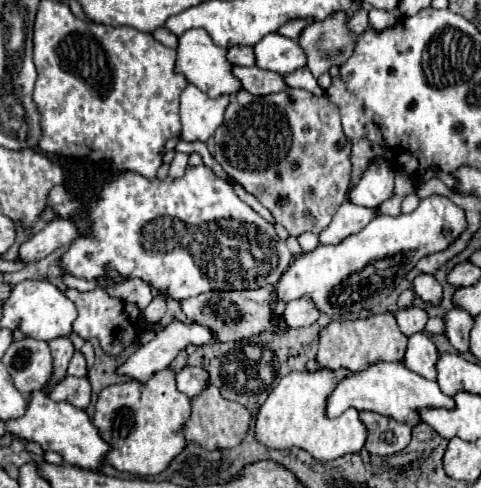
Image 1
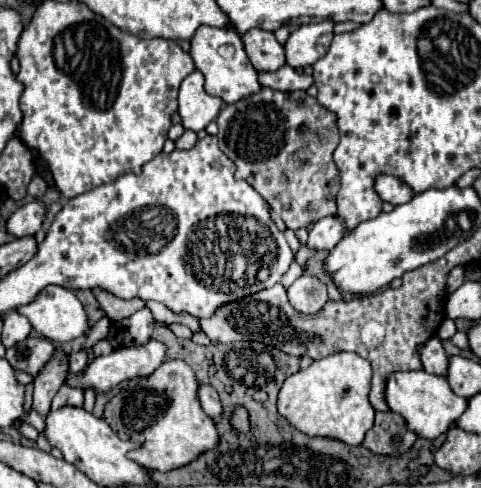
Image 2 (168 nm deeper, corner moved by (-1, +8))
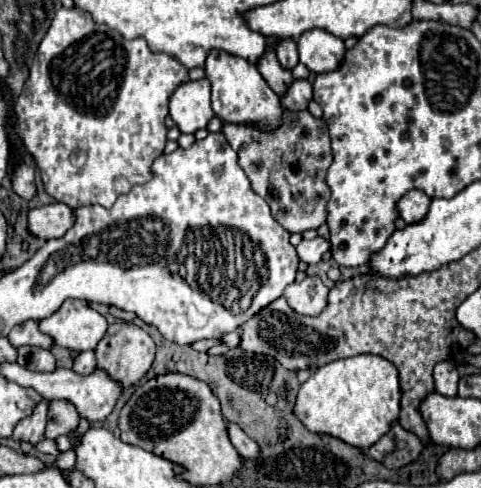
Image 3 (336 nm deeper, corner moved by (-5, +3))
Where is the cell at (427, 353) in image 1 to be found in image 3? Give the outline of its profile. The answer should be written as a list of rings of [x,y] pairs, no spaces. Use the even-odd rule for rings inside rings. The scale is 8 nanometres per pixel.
[[[445,359],[439,361],[433,369],[433,377],[435,377],[435,389],[439,393],[445,395],[457,395],[457,383],[459,383],[459,373],[455,369],[455,361],[453,359]]]

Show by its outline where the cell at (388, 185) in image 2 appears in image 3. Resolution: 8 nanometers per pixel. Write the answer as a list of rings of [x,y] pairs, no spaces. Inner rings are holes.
[[[411,189],[397,201],[397,211],[405,219],[405,223],[417,221],[417,217],[425,217],[425,209],[429,207],[429,201],[431,199],[425,193],[421,193],[419,189]]]

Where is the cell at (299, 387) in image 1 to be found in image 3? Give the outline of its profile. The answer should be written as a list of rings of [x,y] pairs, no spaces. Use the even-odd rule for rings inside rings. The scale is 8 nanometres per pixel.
[[[355,355],[319,367],[299,389],[295,417],[311,431],[337,437],[357,449],[369,449],[399,417],[399,377],[393,363],[377,355]]]

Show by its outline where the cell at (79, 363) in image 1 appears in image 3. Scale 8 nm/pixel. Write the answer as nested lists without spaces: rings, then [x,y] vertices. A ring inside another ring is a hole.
[[[83,351],[73,361],[73,371],[79,373],[79,375],[89,375],[89,373],[95,371],[95,367],[97,367],[97,361],[95,361],[95,353],[93,351]]]

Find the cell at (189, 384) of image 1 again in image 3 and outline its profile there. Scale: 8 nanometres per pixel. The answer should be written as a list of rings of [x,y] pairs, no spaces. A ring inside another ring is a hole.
[[[231,421],[227,423],[227,435],[229,435],[233,447],[239,451],[241,457],[255,459],[259,455],[259,445],[251,437],[247,437],[237,423],[231,423]]]

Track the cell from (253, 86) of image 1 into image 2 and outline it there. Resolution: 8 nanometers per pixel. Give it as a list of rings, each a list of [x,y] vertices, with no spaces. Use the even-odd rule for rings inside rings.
[[[287,64],[281,66],[277,72],[261,72],[259,74],[261,86],[281,90],[281,92],[293,92],[293,90],[307,90],[313,86],[313,78],[307,74],[297,74]]]

